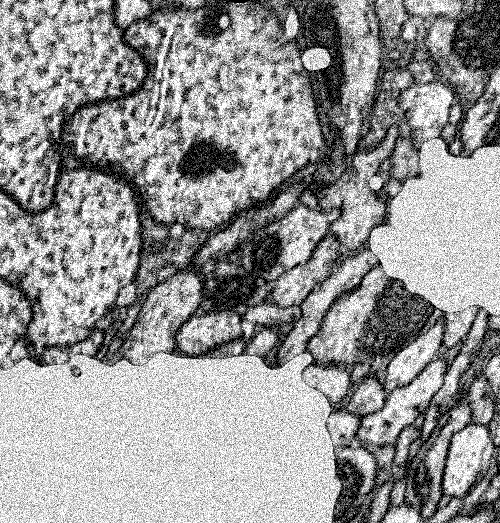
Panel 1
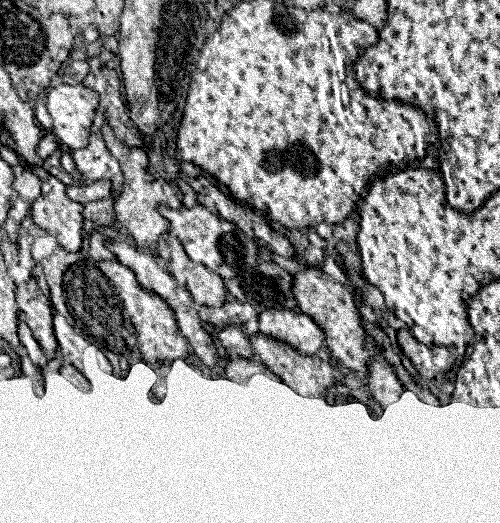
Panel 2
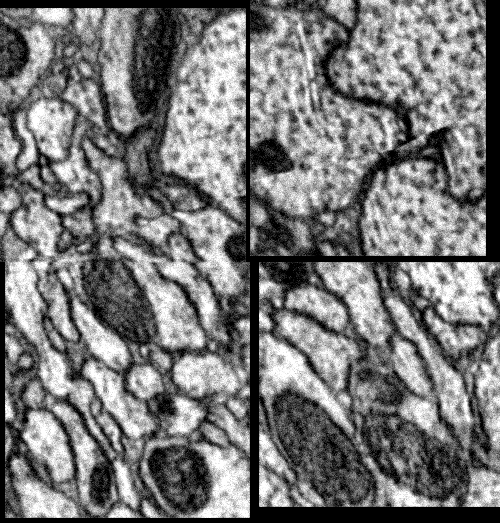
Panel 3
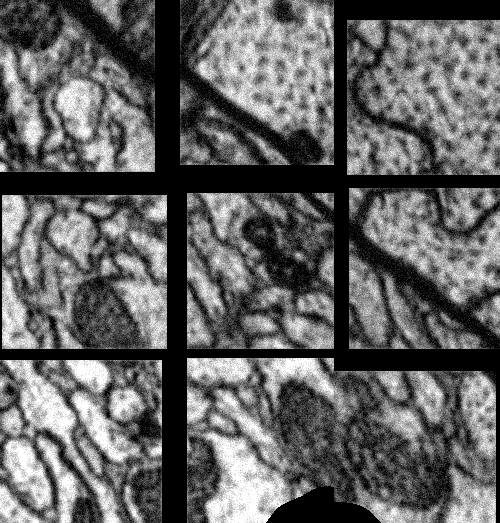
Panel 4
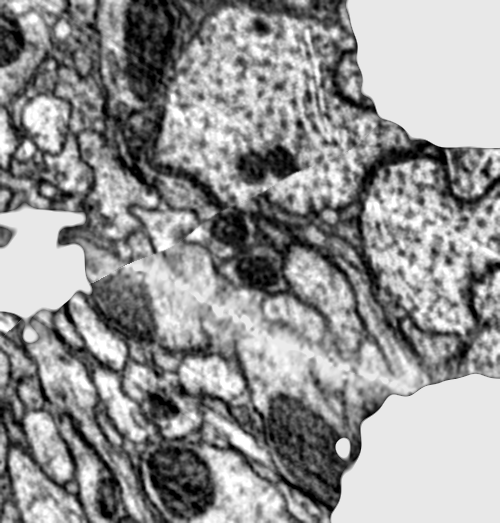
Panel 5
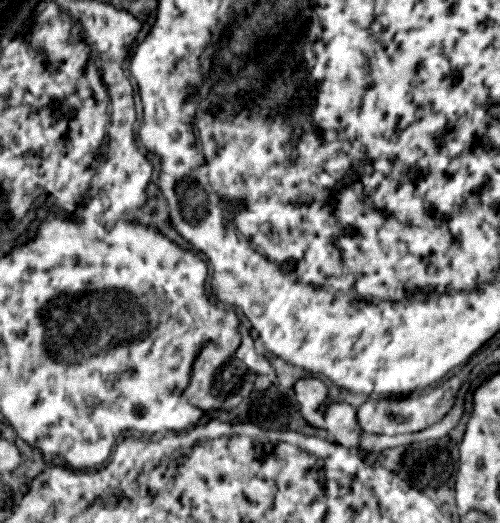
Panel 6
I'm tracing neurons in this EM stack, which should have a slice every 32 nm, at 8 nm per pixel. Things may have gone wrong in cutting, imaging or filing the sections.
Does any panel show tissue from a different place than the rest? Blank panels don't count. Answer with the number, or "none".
6

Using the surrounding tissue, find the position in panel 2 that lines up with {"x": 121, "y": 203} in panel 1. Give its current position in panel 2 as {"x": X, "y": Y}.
{"x": 378, "y": 203}

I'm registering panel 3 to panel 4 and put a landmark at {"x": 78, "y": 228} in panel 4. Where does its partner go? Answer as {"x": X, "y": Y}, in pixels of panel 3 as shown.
{"x": 42, "y": 218}

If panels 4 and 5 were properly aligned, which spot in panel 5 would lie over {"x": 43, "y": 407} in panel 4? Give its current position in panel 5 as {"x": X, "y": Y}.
{"x": 64, "y": 383}

